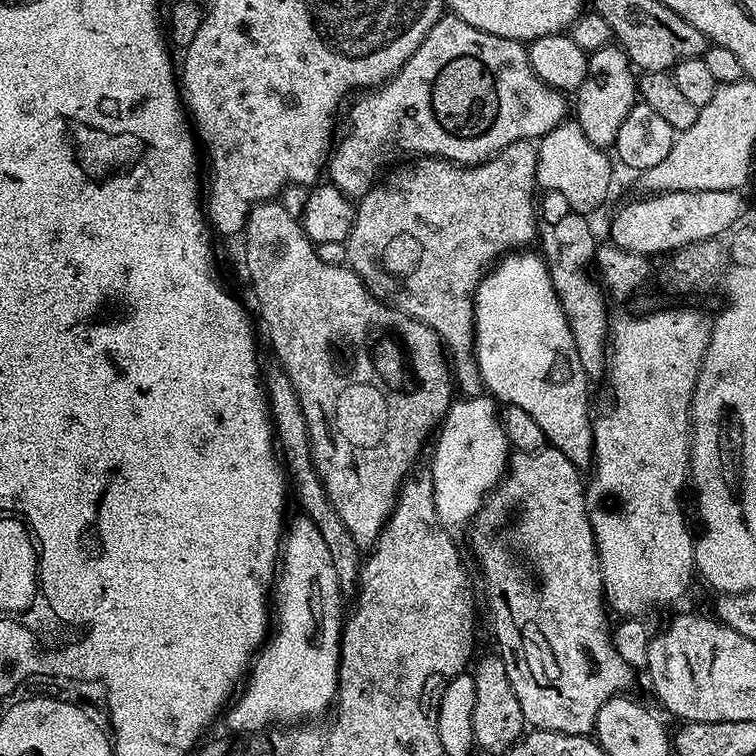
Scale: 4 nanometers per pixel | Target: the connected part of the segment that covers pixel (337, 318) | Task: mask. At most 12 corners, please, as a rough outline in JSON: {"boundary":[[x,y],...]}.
{"boundary":[[280,202],[242,239],[318,478],[371,549],[452,405],[430,325]]}

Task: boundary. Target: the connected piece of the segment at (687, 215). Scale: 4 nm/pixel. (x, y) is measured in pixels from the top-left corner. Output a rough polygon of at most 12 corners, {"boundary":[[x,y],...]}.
{"boundary":[[739,191],[657,192],[612,220],[611,243],[653,258],[715,241]]}

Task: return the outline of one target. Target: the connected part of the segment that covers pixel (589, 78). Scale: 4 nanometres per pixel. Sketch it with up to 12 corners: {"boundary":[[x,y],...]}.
{"boundary":[[619,44],[589,55],[574,94],[586,138],[611,149],[638,103],[638,76]]}

